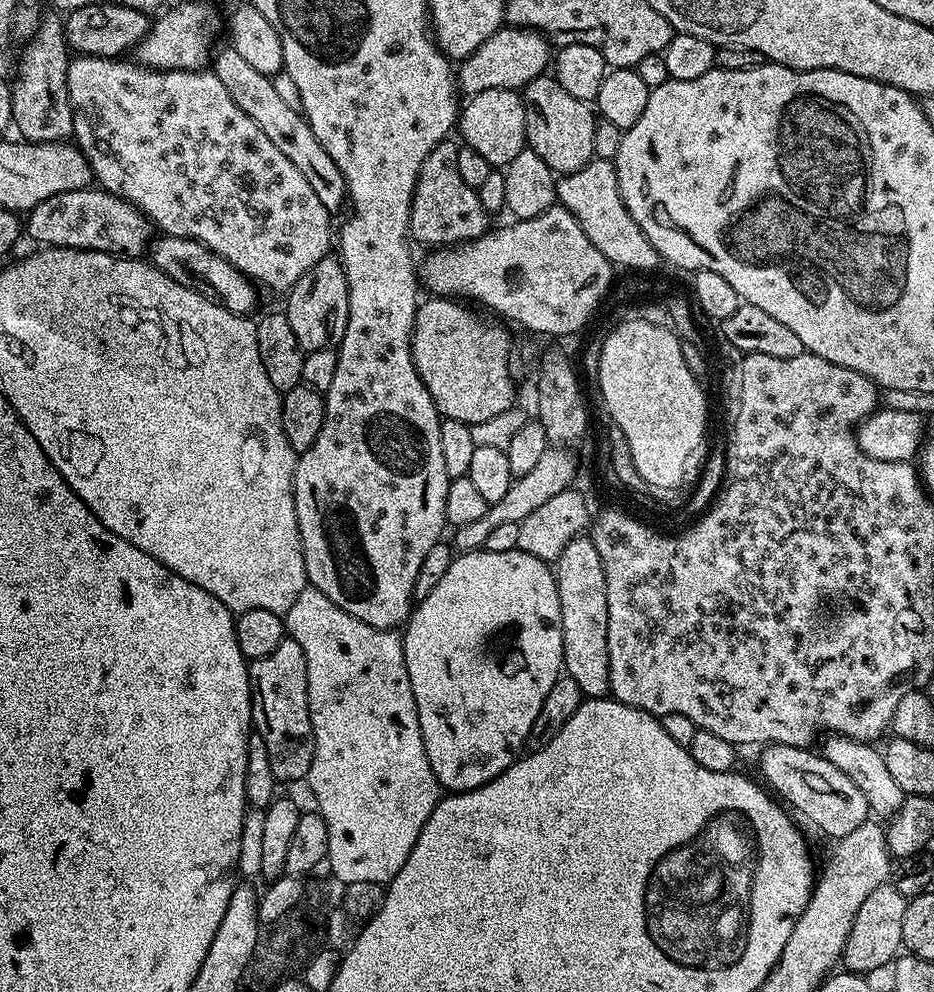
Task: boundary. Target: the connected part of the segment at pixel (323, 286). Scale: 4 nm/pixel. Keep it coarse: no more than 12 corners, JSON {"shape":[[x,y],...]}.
{"shape":[[335,255],[302,274],[286,300],[304,353],[335,349],[350,294]]}

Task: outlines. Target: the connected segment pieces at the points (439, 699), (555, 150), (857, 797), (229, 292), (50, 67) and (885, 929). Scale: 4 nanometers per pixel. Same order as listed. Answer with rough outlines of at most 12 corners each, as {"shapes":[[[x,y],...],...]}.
{"shapes":[[[453,559],[402,635],[441,789],[488,784],[564,667],[555,571]],[[551,75],[522,90],[526,144],[557,174],[594,159],[597,113]],[[771,742],[760,764],[833,841],[869,819],[866,794],[827,755]],[[157,235],[150,262],[166,278],[231,312],[257,289],[226,258],[181,236]],[[45,11],[11,81],[12,124],[34,144],[67,141],[70,49]],[[895,883],[858,906],[842,964],[887,969],[901,951],[909,897]]]}

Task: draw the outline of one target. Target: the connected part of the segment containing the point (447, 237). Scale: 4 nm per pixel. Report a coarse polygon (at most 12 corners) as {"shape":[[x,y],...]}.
{"shape":[[451,139],[416,174],[413,241],[451,246],[489,231]]}

